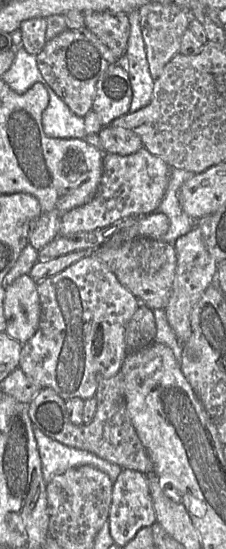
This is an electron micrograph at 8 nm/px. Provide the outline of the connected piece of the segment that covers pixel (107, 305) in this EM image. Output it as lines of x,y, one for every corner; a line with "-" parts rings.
89,254
62,272
38,282
37,292
41,307
39,326
35,334
22,345
19,367
34,383
42,388
53,389
65,401
75,397
83,400
94,397
101,381
113,377
120,371
128,353
125,344
125,326
138,308
136,296
119,282
115,274
103,262

